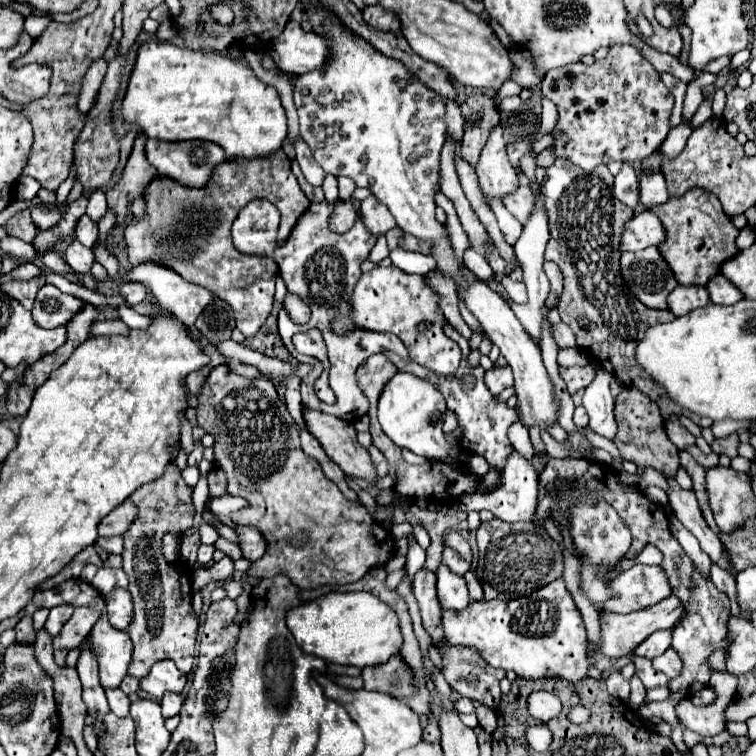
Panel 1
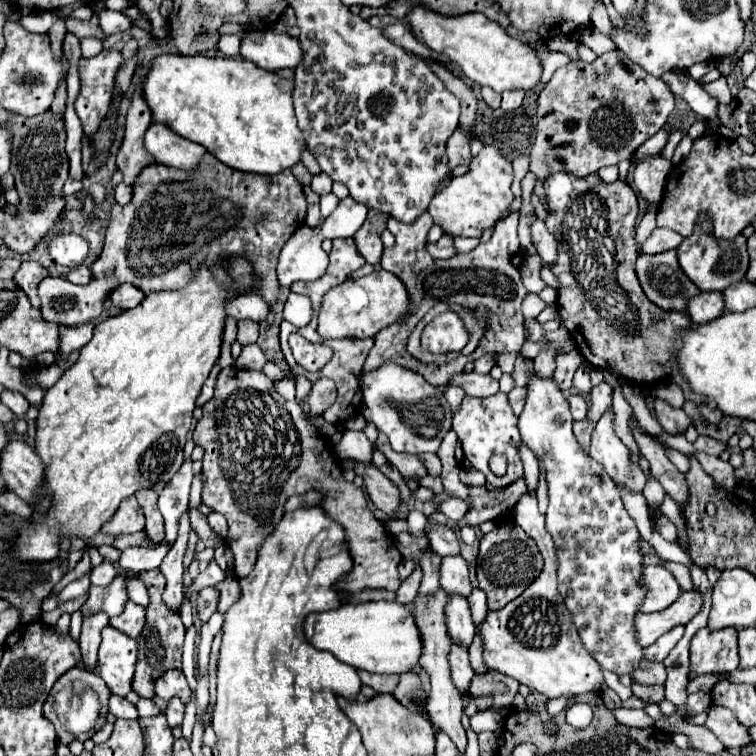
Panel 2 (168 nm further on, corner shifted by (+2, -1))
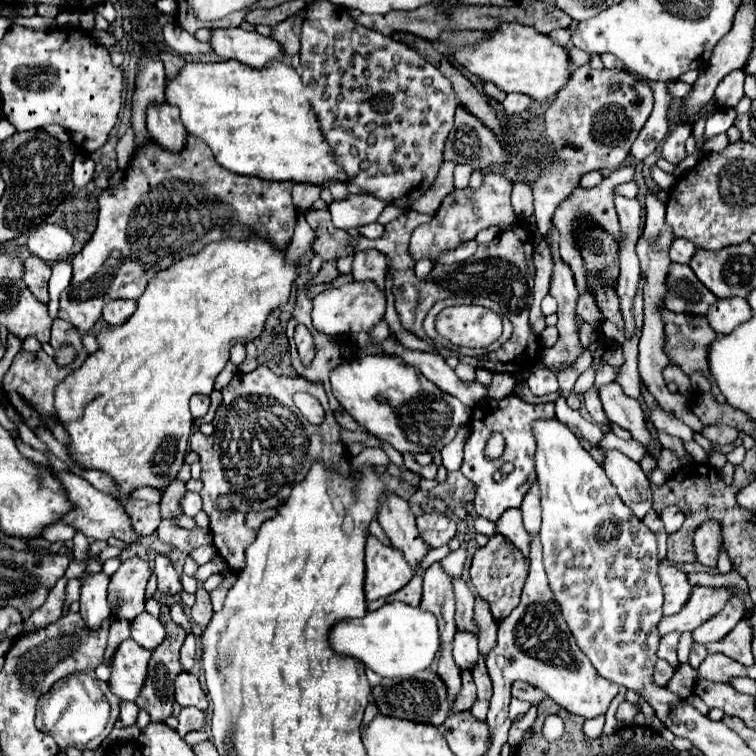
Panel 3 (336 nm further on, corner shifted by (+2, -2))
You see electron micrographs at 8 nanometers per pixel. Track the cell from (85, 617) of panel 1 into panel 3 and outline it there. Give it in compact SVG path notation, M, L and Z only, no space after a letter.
M142 557L126 559L112 575L108 599L112 603L112 613L118 619L132 621L144 611L144 589L150 575L152 569Z

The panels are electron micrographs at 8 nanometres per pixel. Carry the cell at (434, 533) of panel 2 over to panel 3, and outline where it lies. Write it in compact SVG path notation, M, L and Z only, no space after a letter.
M424 513L416 517L418 531L430 547L442 547L456 535L456 521L446 513Z

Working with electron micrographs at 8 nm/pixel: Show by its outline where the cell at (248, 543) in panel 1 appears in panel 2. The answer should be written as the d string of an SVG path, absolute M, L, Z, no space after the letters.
M212 512L212 514L208 514L208 524L210 524L210 528L222 538L222 540L226 540L226 530L228 530L228 526L226 526L226 520L218 514L218 512Z

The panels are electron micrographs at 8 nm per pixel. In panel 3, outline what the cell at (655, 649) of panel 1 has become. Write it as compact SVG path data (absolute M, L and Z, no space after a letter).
M668 633L662 637L660 641L660 649L658 649L658 657L660 659L666 659L672 667L678 669L678 659L676 659L676 647L678 647L678 639L680 639L680 633Z

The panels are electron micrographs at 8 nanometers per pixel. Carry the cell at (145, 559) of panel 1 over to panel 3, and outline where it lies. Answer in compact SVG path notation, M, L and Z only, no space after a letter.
M162 605L162 617L160 621L164 623L164 627L168 627L168 639L164 639L164 643L152 651L152 659L150 659L150 665L148 665L148 679L144 683L144 691L142 695L136 699L136 705L144 711L148 711L152 723L164 723L172 711L174 711L174 681L176 677L180 675L182 667L180 667L180 647L186 639L186 633L182 627L178 627L172 619L170 619L170 609L166 605Z

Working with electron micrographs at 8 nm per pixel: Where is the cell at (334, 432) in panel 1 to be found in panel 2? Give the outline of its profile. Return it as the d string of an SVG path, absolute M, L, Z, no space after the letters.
M354 462L354 472L364 478L364 488L366 488L370 500L374 502L374 506L378 510L386 512L388 516L392 516L400 506L398 486L390 478L386 478L372 462L368 462L368 464Z

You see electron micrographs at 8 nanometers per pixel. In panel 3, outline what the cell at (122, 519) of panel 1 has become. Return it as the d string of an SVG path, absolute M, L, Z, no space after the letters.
M128 499L126 503L126 511L132 519L132 525L134 525L134 531L138 531L140 535L152 535L162 517L160 517L160 505L154 503L146 503L146 501L138 501L138 499Z

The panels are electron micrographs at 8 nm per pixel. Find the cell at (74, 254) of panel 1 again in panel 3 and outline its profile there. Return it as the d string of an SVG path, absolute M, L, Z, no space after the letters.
M44 222L30 231L26 247L32 255L44 259L46 263L54 263L70 255L72 241L74 239L66 229Z

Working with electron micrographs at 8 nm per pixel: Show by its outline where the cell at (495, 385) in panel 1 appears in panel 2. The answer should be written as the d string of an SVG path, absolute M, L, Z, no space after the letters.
M462 372L452 380L454 386L462 386L468 396L484 398L484 396L494 396L500 390L500 382L494 380L490 374L476 374L476 372Z

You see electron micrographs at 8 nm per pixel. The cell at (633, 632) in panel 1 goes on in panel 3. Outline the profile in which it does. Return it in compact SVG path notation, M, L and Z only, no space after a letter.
M694 587L692 599L686 603L684 611L672 617L664 617L660 621L660 635L672 633L672 631L694 631L714 615L718 615L724 605L728 603L730 593L724 587Z

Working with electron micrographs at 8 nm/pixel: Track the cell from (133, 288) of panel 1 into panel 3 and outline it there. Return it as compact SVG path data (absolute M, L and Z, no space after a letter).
M116 299L116 301L104 305L102 317L104 317L104 321L106 321L110 327L116 327L116 325L126 323L126 321L130 319L130 315L134 313L134 309L136 309L136 301Z

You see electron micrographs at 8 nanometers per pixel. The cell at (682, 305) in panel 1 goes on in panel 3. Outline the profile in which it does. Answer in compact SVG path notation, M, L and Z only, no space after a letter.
M718 299L716 307L708 311L708 321L712 329L718 335L728 335L732 329L736 329L740 323L748 321L752 317L752 309L746 299Z

